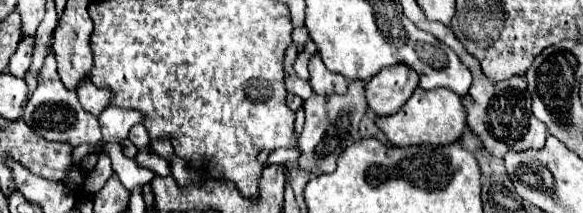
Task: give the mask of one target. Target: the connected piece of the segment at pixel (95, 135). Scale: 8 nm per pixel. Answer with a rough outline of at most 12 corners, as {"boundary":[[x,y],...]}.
{"boundary":[[53,50],[23,112],[45,140],[101,142],[99,120],[63,86]]}

